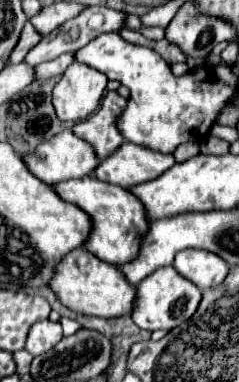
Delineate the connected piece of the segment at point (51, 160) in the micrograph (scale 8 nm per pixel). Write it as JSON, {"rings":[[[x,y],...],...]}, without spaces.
{"rings":[[[64,129],[64,131],[56,133],[52,139],[42,141],[40,145],[36,145],[36,149],[32,153],[24,155],[22,159],[26,161],[28,171],[48,185],[56,185],[60,181],[92,175],[92,171],[98,167],[98,159],[94,155],[92,147],[86,141],[78,139],[70,129]]]}

